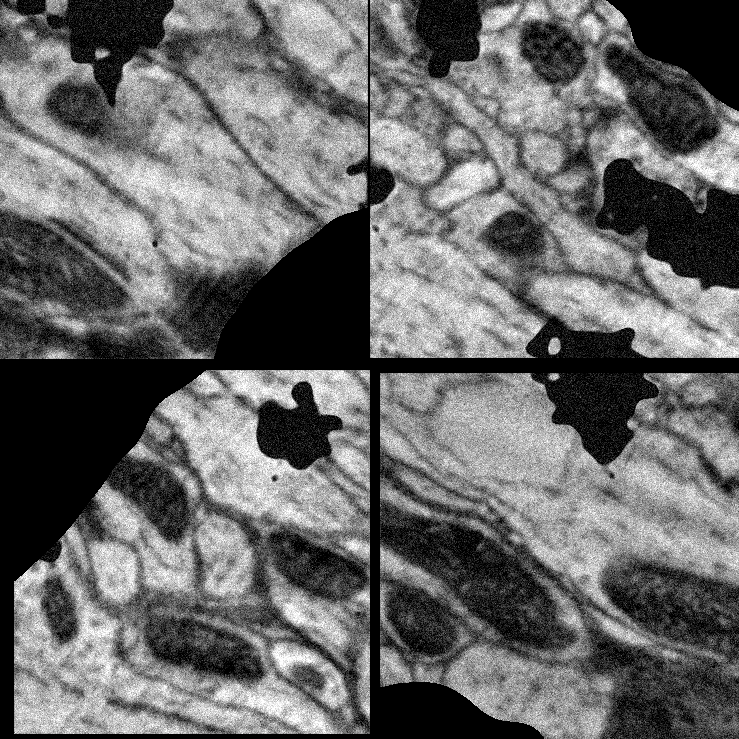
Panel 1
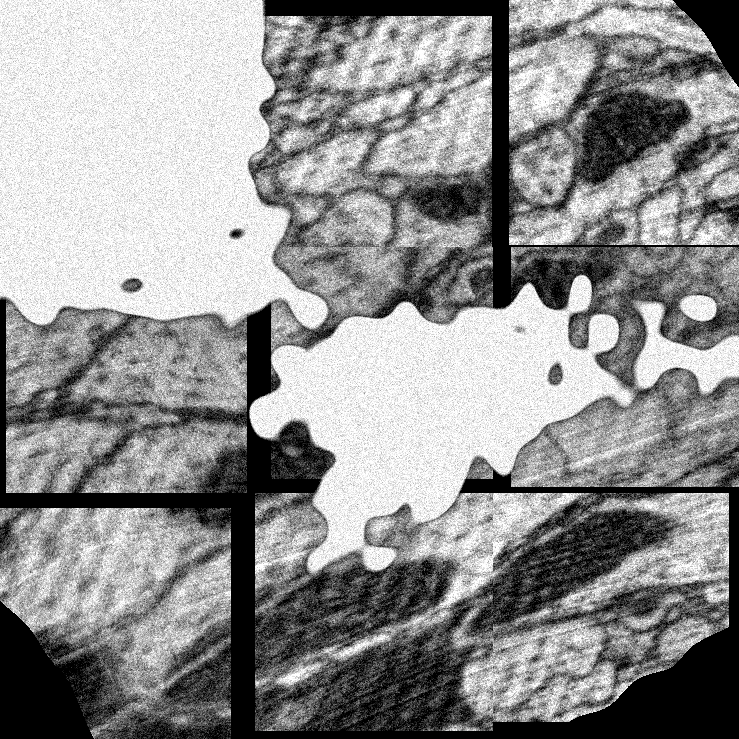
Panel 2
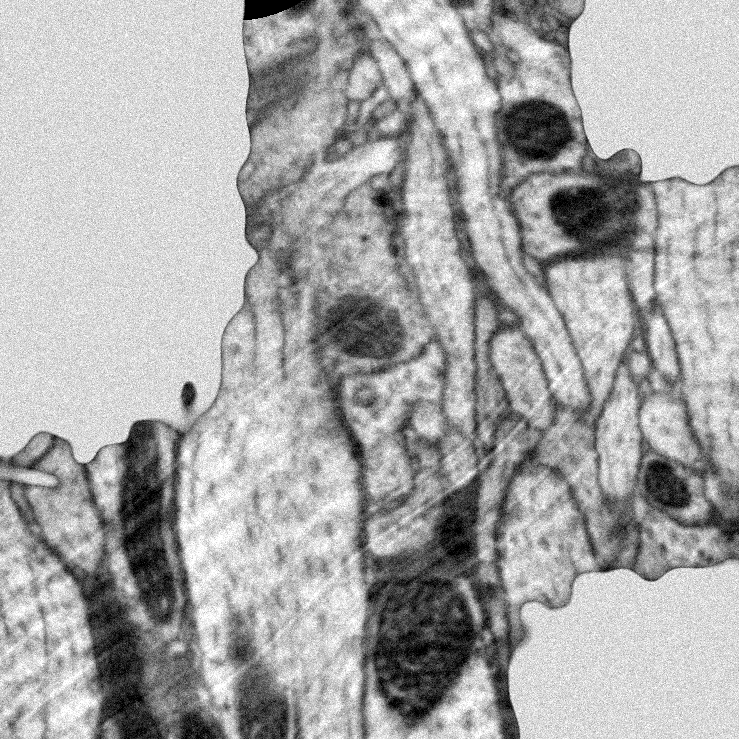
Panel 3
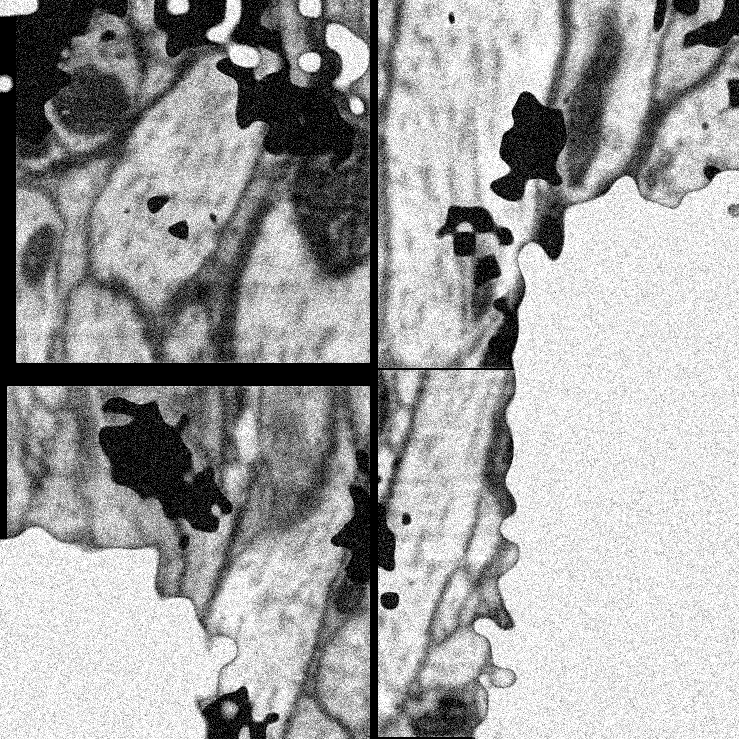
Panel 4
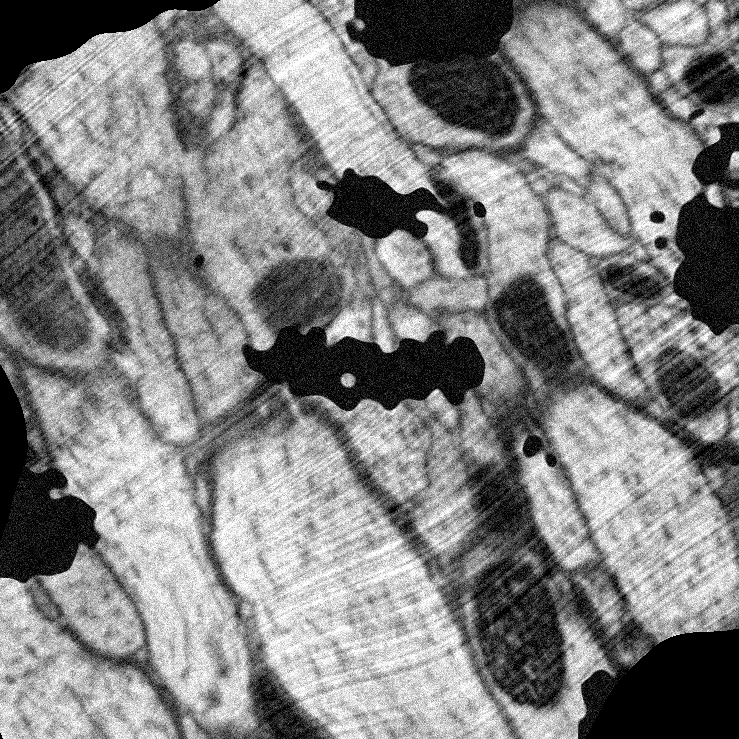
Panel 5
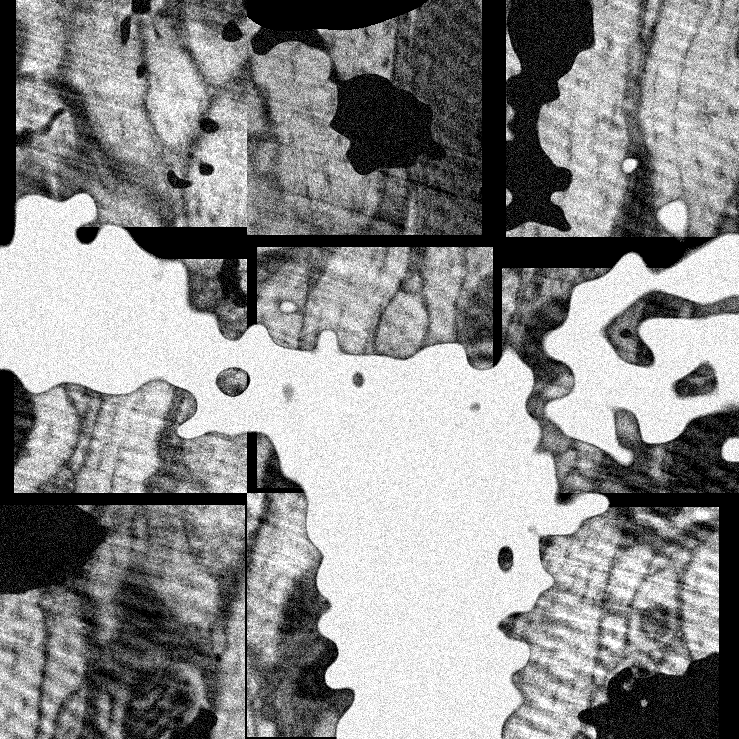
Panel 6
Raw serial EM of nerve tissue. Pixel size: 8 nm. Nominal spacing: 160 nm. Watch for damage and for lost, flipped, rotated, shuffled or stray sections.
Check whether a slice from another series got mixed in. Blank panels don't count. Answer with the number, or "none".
none

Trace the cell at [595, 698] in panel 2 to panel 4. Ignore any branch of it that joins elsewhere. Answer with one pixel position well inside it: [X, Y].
[356, 659]

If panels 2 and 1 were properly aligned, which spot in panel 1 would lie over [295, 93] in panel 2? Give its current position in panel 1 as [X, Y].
[465, 98]

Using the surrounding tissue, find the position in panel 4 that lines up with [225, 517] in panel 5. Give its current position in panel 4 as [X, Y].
[537, 14]

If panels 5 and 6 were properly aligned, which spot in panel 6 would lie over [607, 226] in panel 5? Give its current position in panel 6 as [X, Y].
[622, 630]

